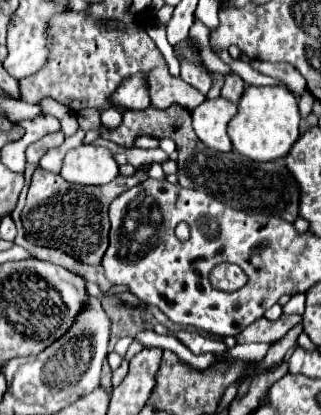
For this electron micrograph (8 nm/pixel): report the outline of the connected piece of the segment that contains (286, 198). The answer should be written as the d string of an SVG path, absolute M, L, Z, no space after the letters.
M148 107L144 111L126 109L124 119L118 127L108 129L104 125L94 125L90 131L98 131L100 137L114 141L122 147L132 147L134 137L138 135L154 135L154 137L170 137L178 147L178 185L188 189L206 191L208 195L214 195L214 199L232 205L234 209L242 211L254 211L254 213L266 213L266 215L278 215L286 221L296 221L298 217L298 183L294 175L290 175L286 163L278 159L276 163L256 163L248 157L230 151L220 153L210 147L204 147L204 143L196 137L192 129L192 117L190 111L182 107L168 107L168 109L156 109Z

